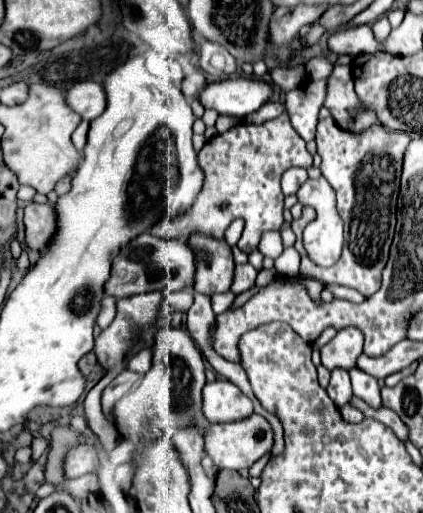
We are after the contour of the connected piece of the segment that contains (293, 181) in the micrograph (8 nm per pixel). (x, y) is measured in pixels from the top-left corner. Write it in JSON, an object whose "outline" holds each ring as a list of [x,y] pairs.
{"outline":[[[292,167],[292,169],[288,169],[288,171],[282,175],[282,191],[284,191],[284,195],[296,193],[306,179],[308,179],[306,169],[302,169],[302,167]]]}

